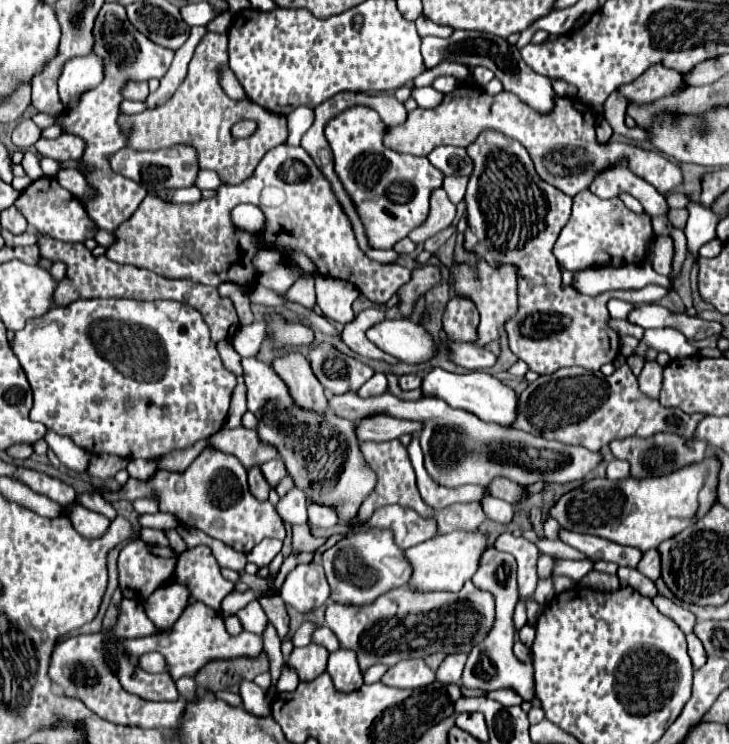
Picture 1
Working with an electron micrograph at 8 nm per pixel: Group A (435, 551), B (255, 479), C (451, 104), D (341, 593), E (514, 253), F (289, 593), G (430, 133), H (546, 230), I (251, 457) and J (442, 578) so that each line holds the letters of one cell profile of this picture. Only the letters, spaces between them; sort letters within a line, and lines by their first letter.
A J
B
C G
D
E H
F
I

